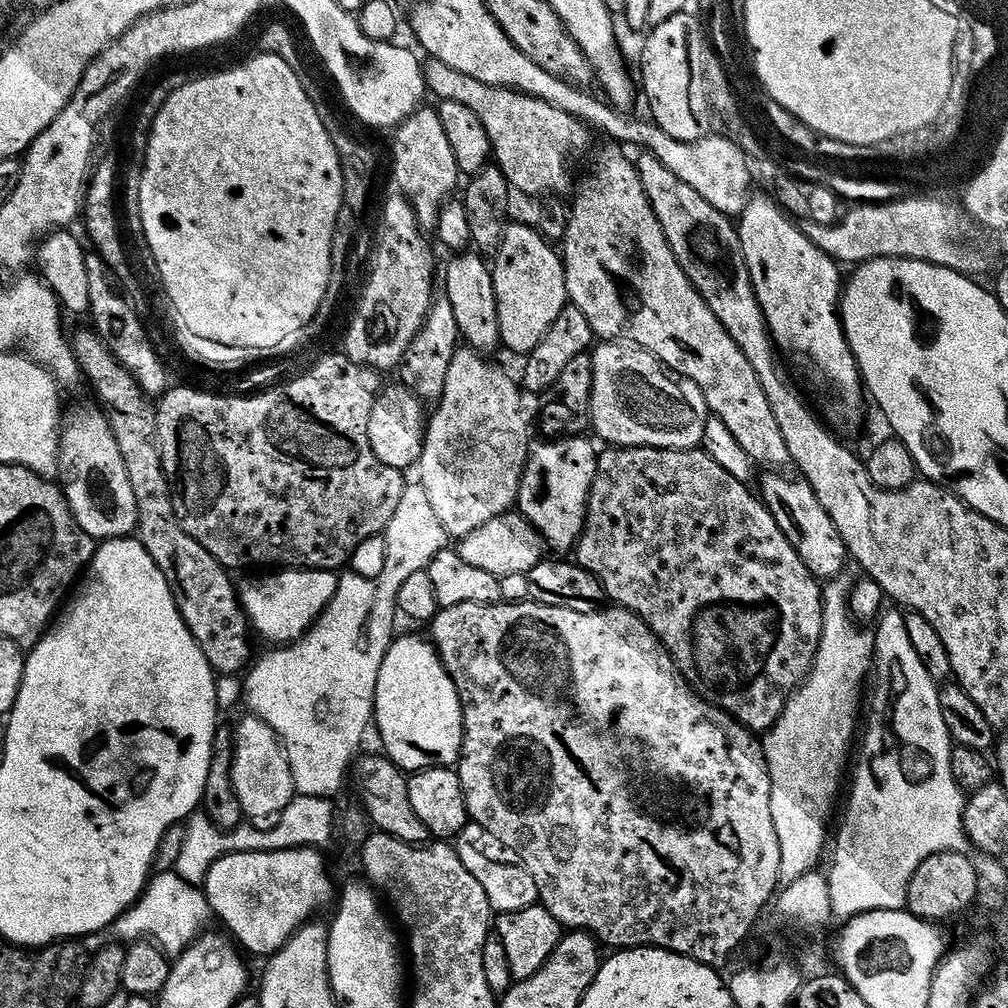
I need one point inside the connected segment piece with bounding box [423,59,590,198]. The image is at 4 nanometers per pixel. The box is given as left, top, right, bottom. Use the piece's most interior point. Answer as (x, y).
(530, 139)

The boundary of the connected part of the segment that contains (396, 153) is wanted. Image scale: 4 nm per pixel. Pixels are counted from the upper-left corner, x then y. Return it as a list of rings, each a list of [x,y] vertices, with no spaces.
[[[420,106],[394,128],[392,136],[392,176],[400,195],[406,197],[421,229],[435,229],[440,207],[449,199],[458,173],[454,150],[446,139],[446,130],[438,119],[435,107]]]

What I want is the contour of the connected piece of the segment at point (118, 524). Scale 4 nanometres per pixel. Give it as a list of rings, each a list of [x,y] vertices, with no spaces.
[[[99,407],[67,409],[60,430],[60,449],[56,459],[58,483],[64,490],[64,497],[72,511],[72,517],[90,534],[93,540],[103,542],[113,540],[115,536],[132,536],[136,530],[138,506],[134,506],[134,490],[130,478],[126,475],[126,465],[122,463],[122,454],[118,451],[118,442],[114,442],[114,430],[110,430],[108,419]]]

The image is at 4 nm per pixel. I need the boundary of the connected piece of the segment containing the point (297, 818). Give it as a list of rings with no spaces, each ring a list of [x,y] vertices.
[[[293,795],[282,812],[282,817],[270,829],[262,831],[247,822],[229,830],[220,829],[203,812],[196,812],[185,823],[184,836],[172,864],[174,871],[186,882],[201,885],[206,870],[220,856],[227,852],[269,852],[272,849],[315,847],[322,848],[336,828],[336,813],[333,801],[327,797],[316,795]]]

